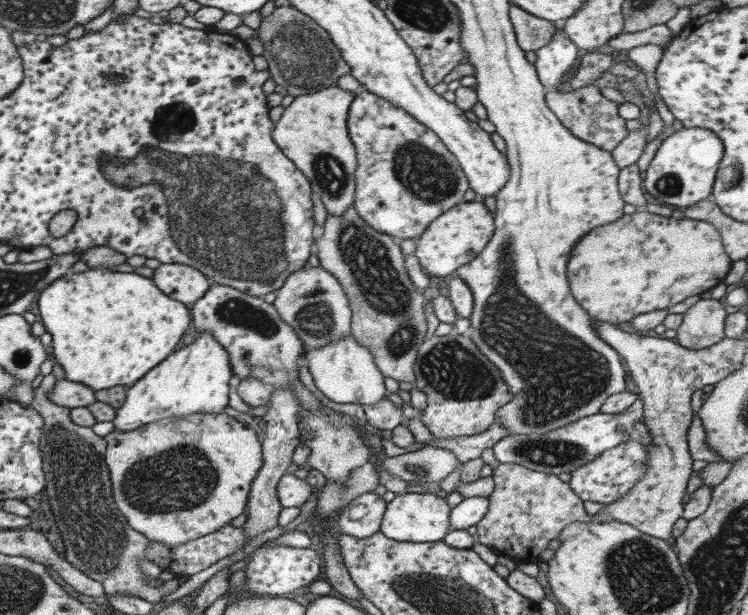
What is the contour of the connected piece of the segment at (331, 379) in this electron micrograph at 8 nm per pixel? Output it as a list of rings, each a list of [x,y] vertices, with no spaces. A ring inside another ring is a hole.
[[[351,334],[333,339],[317,349],[304,348],[303,357],[307,360],[309,378],[313,379],[315,387],[335,403],[371,406],[387,395],[384,376],[373,363],[373,355],[363,345],[359,345]]]

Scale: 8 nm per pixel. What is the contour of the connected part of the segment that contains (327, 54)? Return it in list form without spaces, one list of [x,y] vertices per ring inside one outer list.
[[[290,5],[274,7],[269,15],[263,17],[260,26],[255,30],[255,37],[263,44],[262,56],[267,62],[270,79],[275,84],[283,86],[287,95],[299,96],[323,90],[335,85],[339,76],[349,73],[349,66],[343,62],[337,46],[332,44],[328,35],[309,16],[301,14]]]

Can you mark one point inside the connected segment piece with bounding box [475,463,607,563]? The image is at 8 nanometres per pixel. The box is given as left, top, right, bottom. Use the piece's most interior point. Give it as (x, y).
(526, 508)

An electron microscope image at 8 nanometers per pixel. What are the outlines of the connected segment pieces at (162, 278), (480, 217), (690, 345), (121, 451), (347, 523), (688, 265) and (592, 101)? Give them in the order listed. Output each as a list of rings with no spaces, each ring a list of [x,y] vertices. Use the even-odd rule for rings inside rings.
[[[161,263],[153,270],[151,278],[163,294],[184,305],[201,298],[209,288],[200,270],[184,264]]]
[[[464,201],[433,219],[415,239],[414,255],[428,276],[444,277],[483,250],[494,231],[493,214],[481,202]]]
[[[699,299],[682,314],[682,321],[675,329],[675,340],[687,349],[701,349],[719,342],[724,337],[724,318],[727,312],[723,309],[723,300]]]
[[[223,411],[219,414],[187,414],[180,418],[163,418],[139,426],[136,429],[128,430],[128,432],[113,430],[104,437],[104,440],[106,450],[103,460],[108,470],[111,494],[117,509],[121,512],[121,515],[124,516],[125,522],[128,522],[129,528],[142,534],[149,541],[161,542],[161,544],[167,546],[167,548],[185,544],[185,542],[189,542],[189,540],[193,540],[193,538],[211,534],[215,532],[215,530],[219,530],[221,526],[233,523],[233,520],[237,519],[237,516],[244,513],[251,481],[253,481],[253,477],[257,476],[257,471],[261,469],[262,465],[259,436],[254,433],[253,429],[245,427],[243,423],[237,422],[235,418],[227,416]]]
[[[365,492],[350,500],[338,514],[339,532],[355,538],[367,538],[379,531],[388,502]]]
[[[643,210],[622,214],[607,225],[599,225],[577,241],[569,251],[567,278],[569,292],[591,319],[626,324],[637,314],[668,309],[673,304],[710,290],[721,282],[732,260],[725,254],[717,229],[708,222],[665,217]]]
[[[589,84],[578,89],[568,89],[568,92],[549,91],[544,93],[544,101],[547,108],[573,136],[597,148],[611,152],[627,136],[625,120],[617,113],[618,105],[605,99],[597,86]]]

